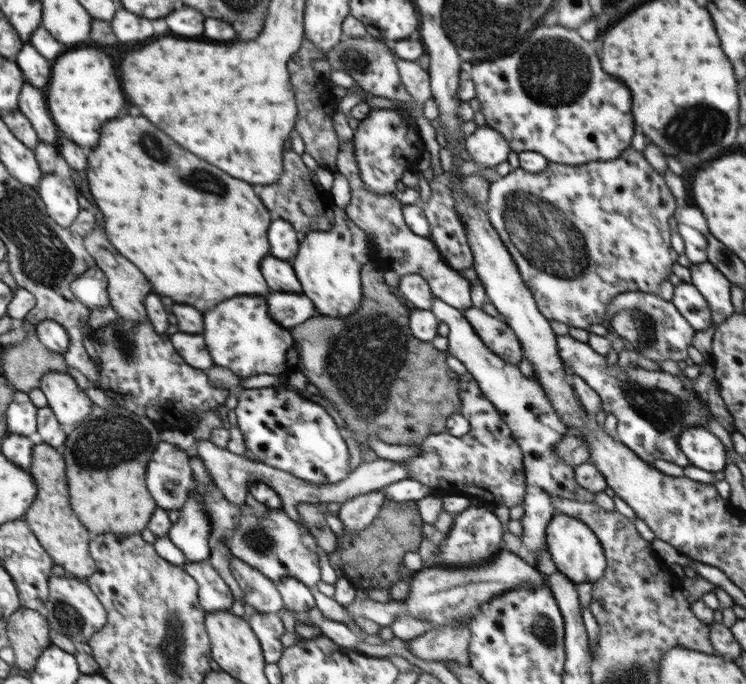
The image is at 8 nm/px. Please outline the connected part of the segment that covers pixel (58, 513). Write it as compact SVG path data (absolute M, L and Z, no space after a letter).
M46 443L35 444L33 448L33 464L28 470L38 484L37 500L30 505L29 512L23 517L30 524L30 530L38 538L41 546L48 551L50 558L58 564L61 573L82 579L90 577L97 569L88 550L92 534L80 524L80 520L70 510L70 492L66 482L66 462L64 456L56 452L56 448Z

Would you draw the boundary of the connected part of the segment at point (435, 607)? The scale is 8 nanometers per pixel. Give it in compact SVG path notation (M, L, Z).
M504 549L486 565L469 567L432 567L425 566L422 571L409 578L409 594L404 601L380 603L370 598L354 599L348 606L343 606L346 614L352 619L366 618L382 627L390 627L400 616L407 615L416 619L425 619L434 626L469 625L474 614L478 613L481 604L490 602L494 596L500 596L516 588L548 588L547 580L536 567L529 566L517 554Z

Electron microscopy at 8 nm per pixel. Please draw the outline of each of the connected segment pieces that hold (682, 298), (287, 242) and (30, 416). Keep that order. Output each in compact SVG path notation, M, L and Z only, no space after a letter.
M691 282L675 286L671 301L695 331L708 329L712 325L712 310L706 298Z
M277 219L271 222L268 230L270 254L280 260L291 262L298 252L301 234L297 233L287 220Z
M18 391L8 408L8 424L11 434L32 436L37 431L38 407L30 400L28 393Z

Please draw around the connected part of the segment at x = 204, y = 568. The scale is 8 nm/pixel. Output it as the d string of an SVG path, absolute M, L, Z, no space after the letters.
M186 562L182 568L197 583L198 600L207 614L230 611L233 593L211 565Z

